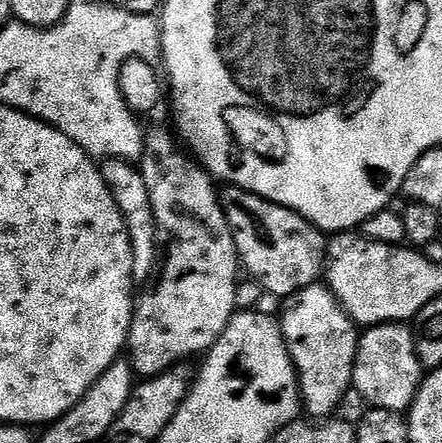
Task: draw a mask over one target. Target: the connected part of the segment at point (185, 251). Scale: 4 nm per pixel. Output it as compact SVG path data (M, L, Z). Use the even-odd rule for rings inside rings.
M165 129L150 132L145 138L145 151L139 158L153 221L158 234L166 241L157 282L142 297L140 294L136 298L133 322L129 325L127 358L134 374L141 379L158 377L187 355L208 352L239 309L239 258L233 232L221 207L218 186L214 178L183 151L178 138L170 130L169 133Z

